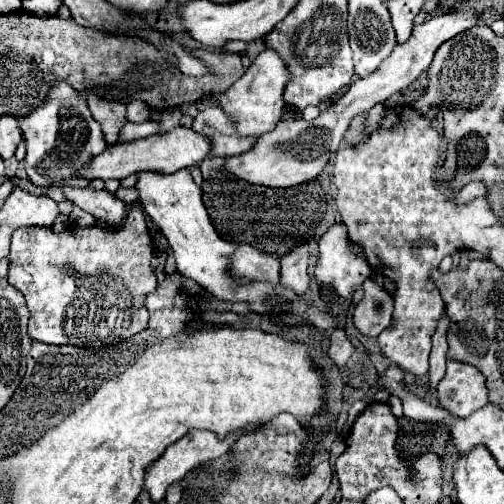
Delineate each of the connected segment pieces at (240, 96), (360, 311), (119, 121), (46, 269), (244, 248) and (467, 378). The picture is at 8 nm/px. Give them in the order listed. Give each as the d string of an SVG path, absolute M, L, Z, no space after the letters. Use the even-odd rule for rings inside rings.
M265 49L253 61L253 65L247 69L247 73L239 81L235 81L227 91L219 93L215 99L219 101L223 111L235 119L235 127L241 135L261 137L263 133L269 133L271 129L275 129L277 121L281 119L283 107L285 107L283 93L285 93L285 87L289 81L291 81L291 73L289 73L285 61L279 57L277 51Z
M373 279L365 281L365 297L355 307L355 327L369 337L377 337L387 325L391 325L393 297L375 285Z
M89 97L89 109L93 119L101 125L107 143L117 143L123 125L127 123L127 111L123 103L99 101L99 97Z
M133 205L127 213L127 217L123 219L121 225L117 227L65 227L65 231L61 233L55 233L53 229L49 227L23 227L23 229L17 229L13 233L13 243L11 243L11 255L9 255L9 277L7 281L17 287L19 291L23 291L25 299L27 299L27 307L31 311L31 319L29 319L29 335L35 339L35 341L43 341L43 343L51 343L51 345L93 345L93 347L103 347L103 345L113 345L117 341L125 341L129 339L131 335L143 331L147 327L147 321L149 321L149 313L147 313L147 307L145 307L145 295L153 293L155 287L157 287L157 277L153 273L153 267L151 267L151 257L153 257L153 241L149 237L149 231L147 231L147 221L145 221L145 213L139 205Z
M239 245L241 249L233 255L233 275L237 279L249 279L249 281L279 281L279 257L261 253L251 245Z
M449 361L447 373L437 387L437 399L451 415L469 417L473 411L487 405L487 387L477 369Z

